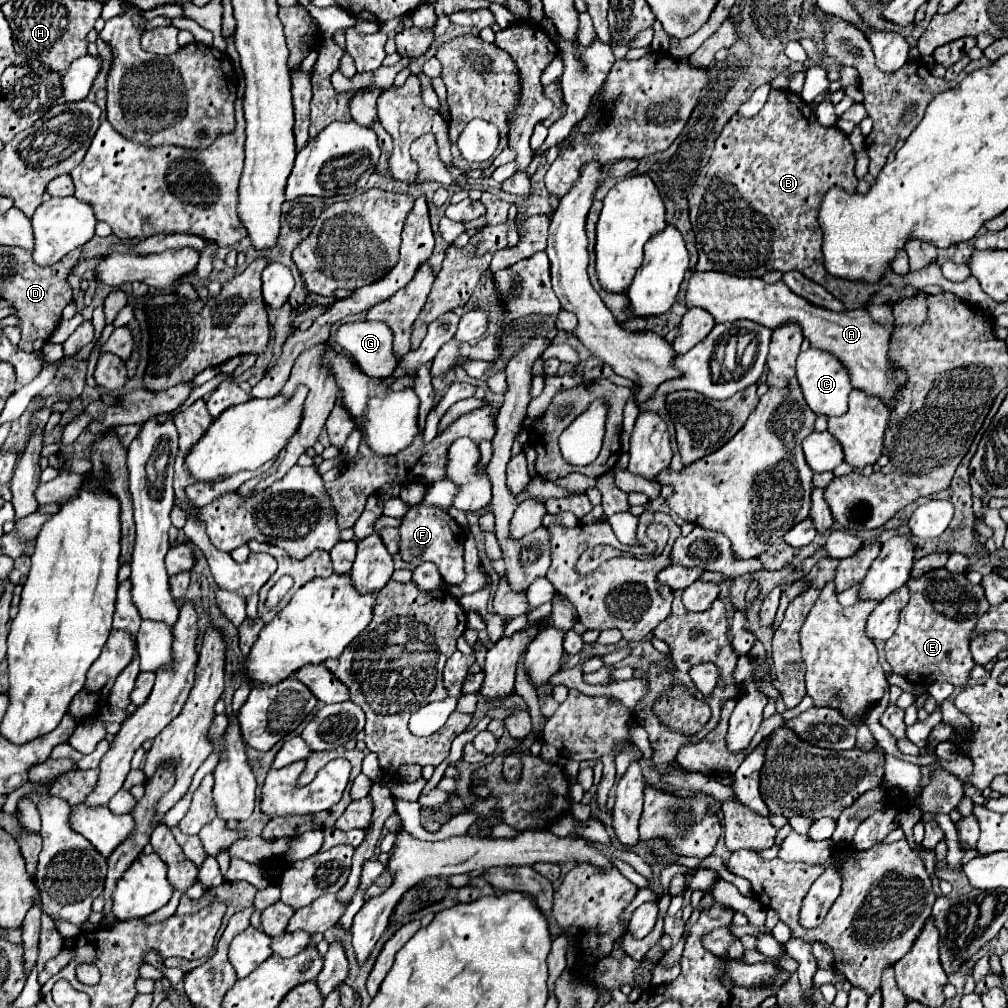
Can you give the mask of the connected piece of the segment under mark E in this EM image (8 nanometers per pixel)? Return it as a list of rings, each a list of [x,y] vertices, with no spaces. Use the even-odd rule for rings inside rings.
[[[944,567],[932,569],[920,577],[910,577],[908,587],[910,601],[900,613],[896,633],[884,647],[892,673],[922,687],[936,681],[948,681],[954,687],[968,685],[970,671],[976,665],[970,653],[970,635],[978,619],[988,611],[982,587],[972,585],[964,573],[954,575]]]

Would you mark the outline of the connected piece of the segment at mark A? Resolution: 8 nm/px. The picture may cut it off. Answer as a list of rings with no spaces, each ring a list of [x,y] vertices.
[[[696,271],[688,283],[686,305],[706,309],[708,313],[712,313],[716,323],[750,319],[768,329],[776,329],[786,323],[796,323],[800,325],[804,337],[810,341],[814,349],[832,353],[844,365],[856,389],[880,397],[886,405],[894,403],[896,385],[892,385],[890,381],[896,381],[896,373],[888,373],[888,357],[886,357],[890,331],[884,331],[884,327],[876,327],[870,315],[862,309],[836,313],[824,307],[810,305],[800,295],[792,293],[782,281],[768,285],[760,277],[736,277],[720,271],[708,271],[708,273]]]

